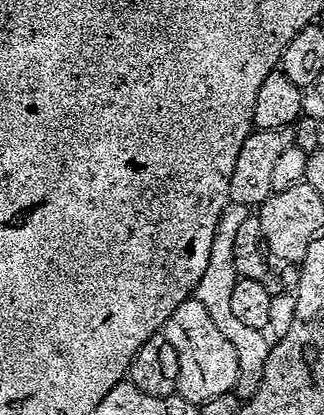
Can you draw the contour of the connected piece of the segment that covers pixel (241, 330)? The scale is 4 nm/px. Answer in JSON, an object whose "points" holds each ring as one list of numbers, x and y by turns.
{"points":[[228,202,224,206,221,218,217,222,217,230,213,234,213,250,209,250,209,263,205,265,205,274,201,274,201,282,197,282,193,293,194,300,201,302,209,318,213,318,217,330,221,330,221,334,225,334,225,338,233,342,233,350,237,350,237,382,233,392,240,398,252,396,257,390,269,347,262,328,244,326,233,315,231,309,233,286,241,278,233,266,233,241,237,229,241,227,241,222,245,222,247,215,249,215,248,205]]}

